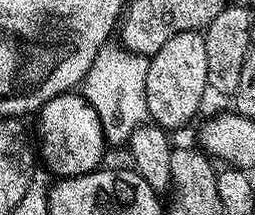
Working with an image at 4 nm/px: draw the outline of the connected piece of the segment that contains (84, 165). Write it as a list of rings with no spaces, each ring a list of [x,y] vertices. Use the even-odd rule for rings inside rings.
[[[65,92],[56,95],[50,102],[39,108],[37,130],[39,142],[37,148],[46,168],[58,179],[77,177],[96,171],[103,163],[103,156],[107,151],[105,135],[99,116],[95,114],[94,107],[77,92]]]

